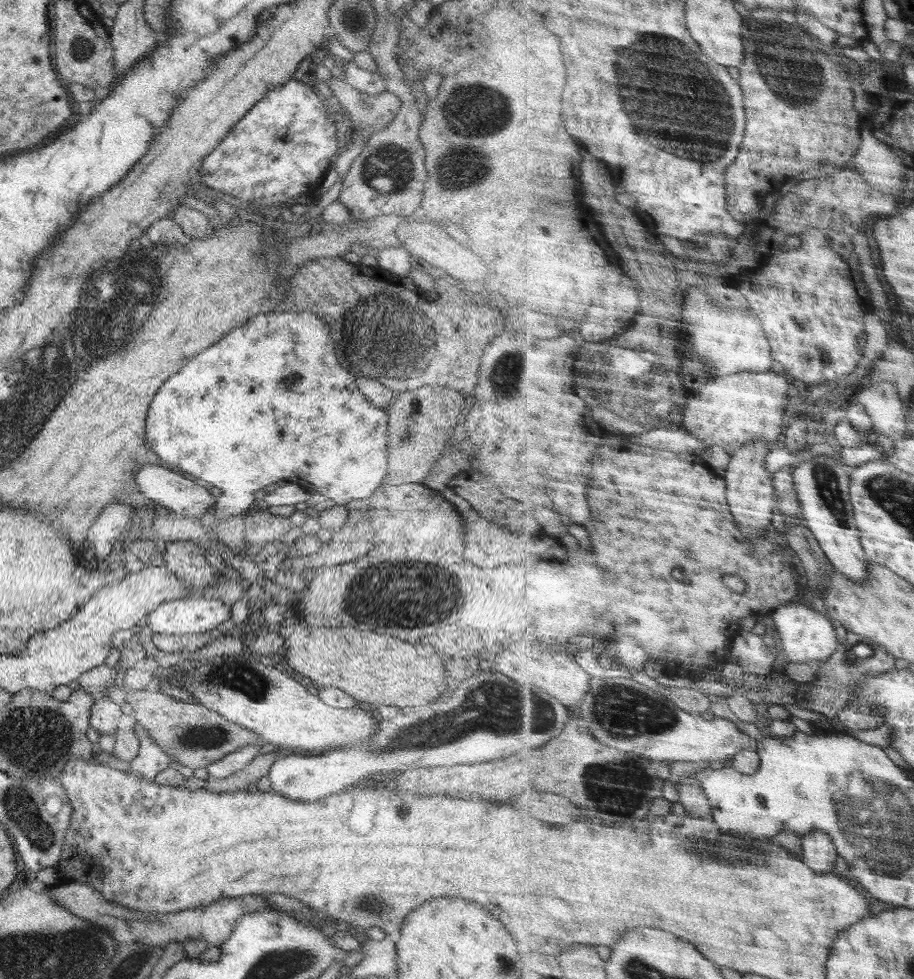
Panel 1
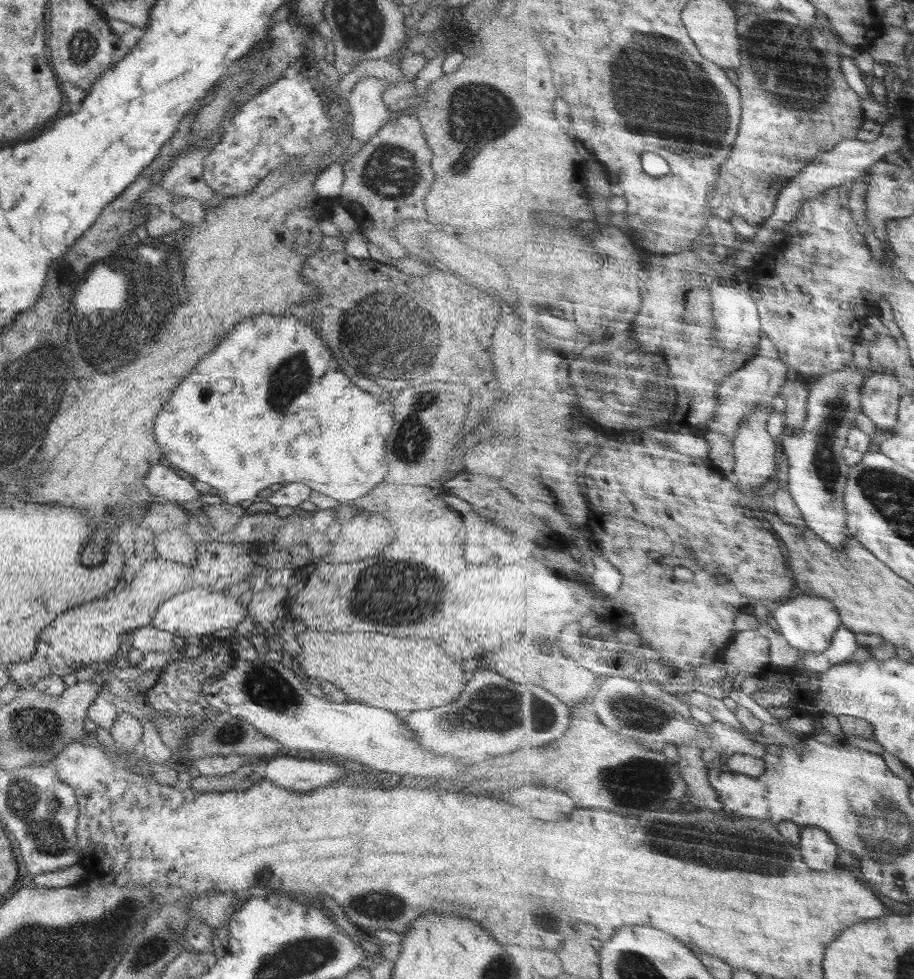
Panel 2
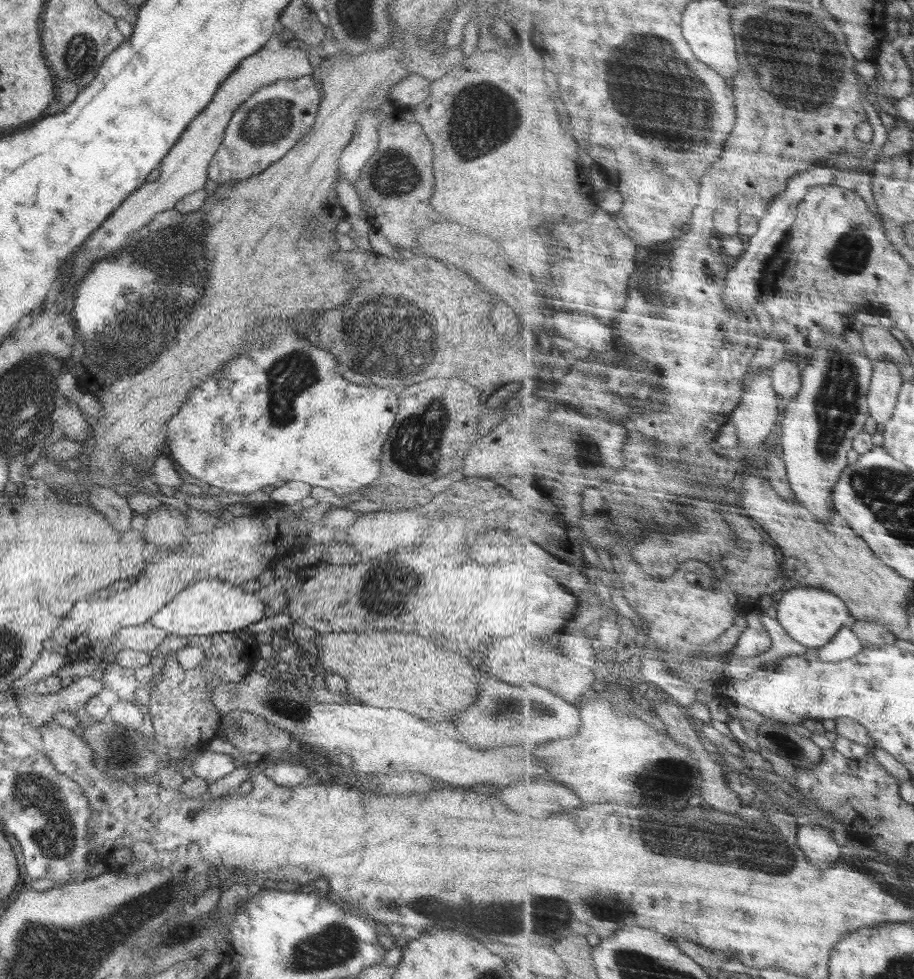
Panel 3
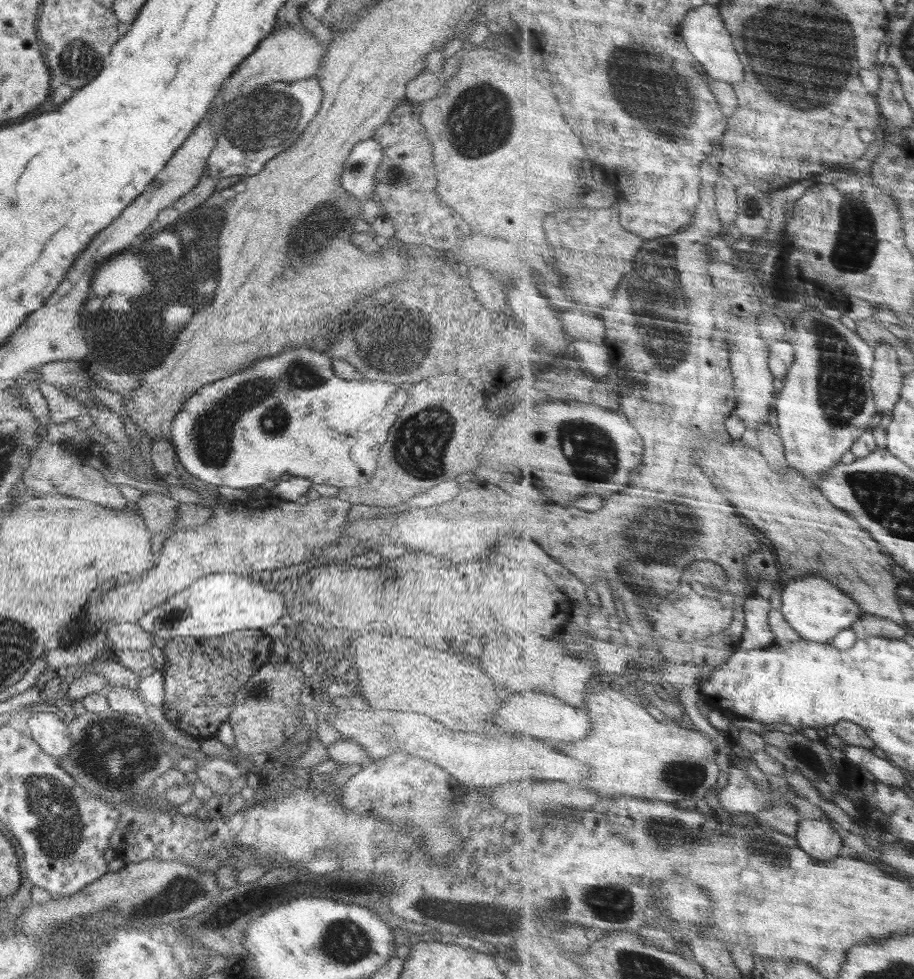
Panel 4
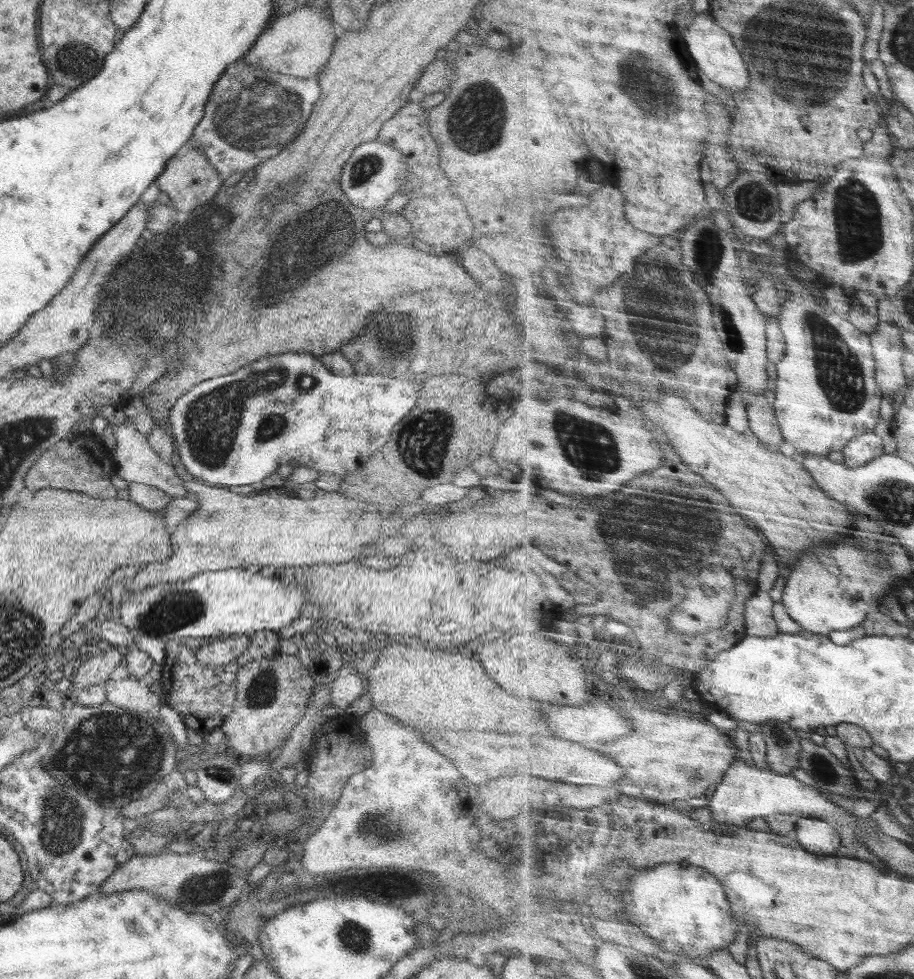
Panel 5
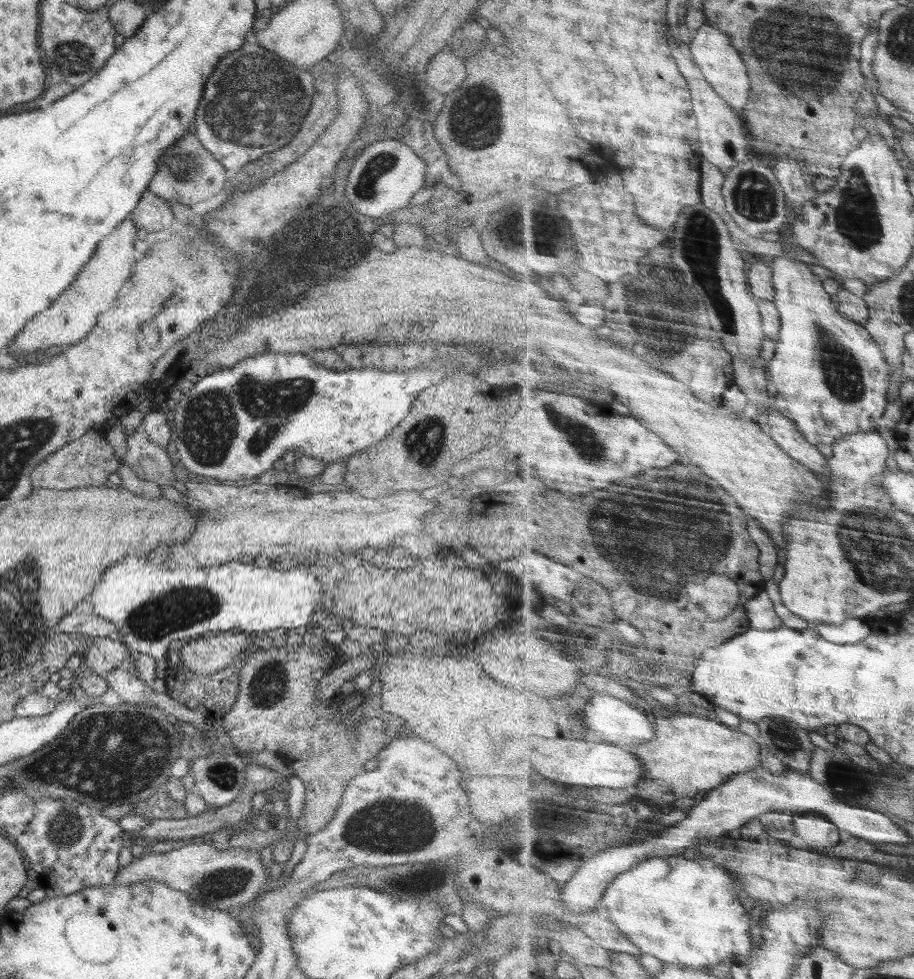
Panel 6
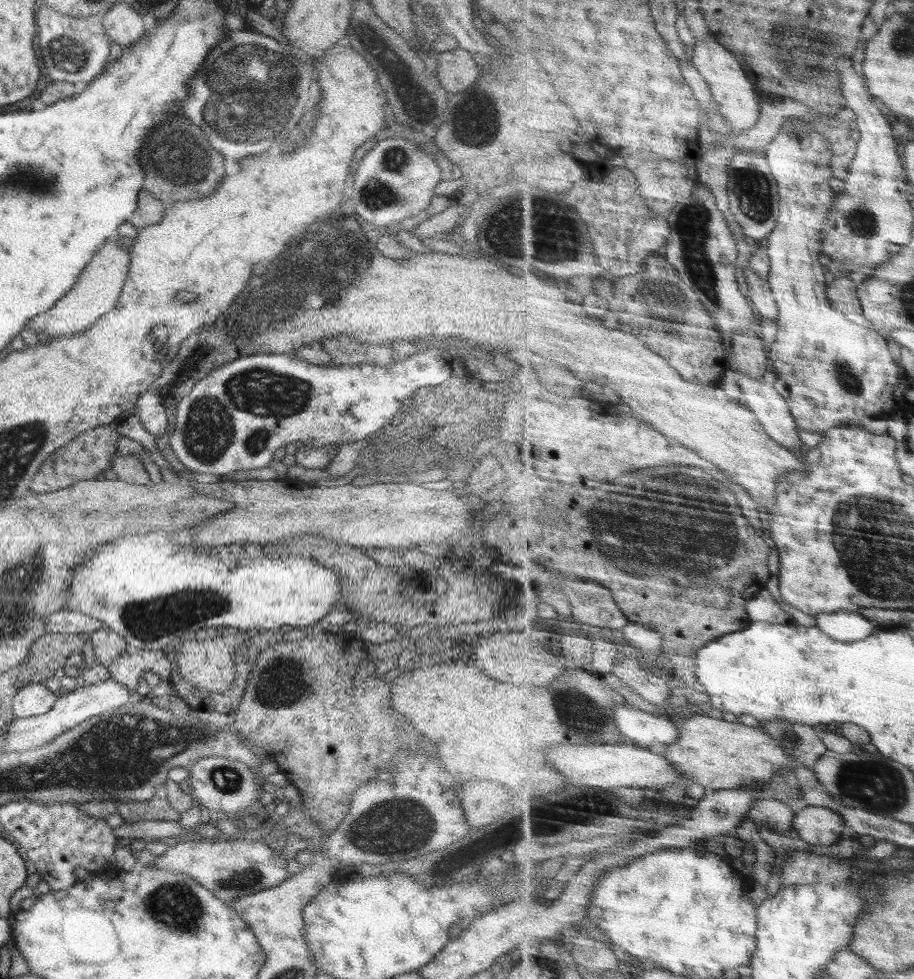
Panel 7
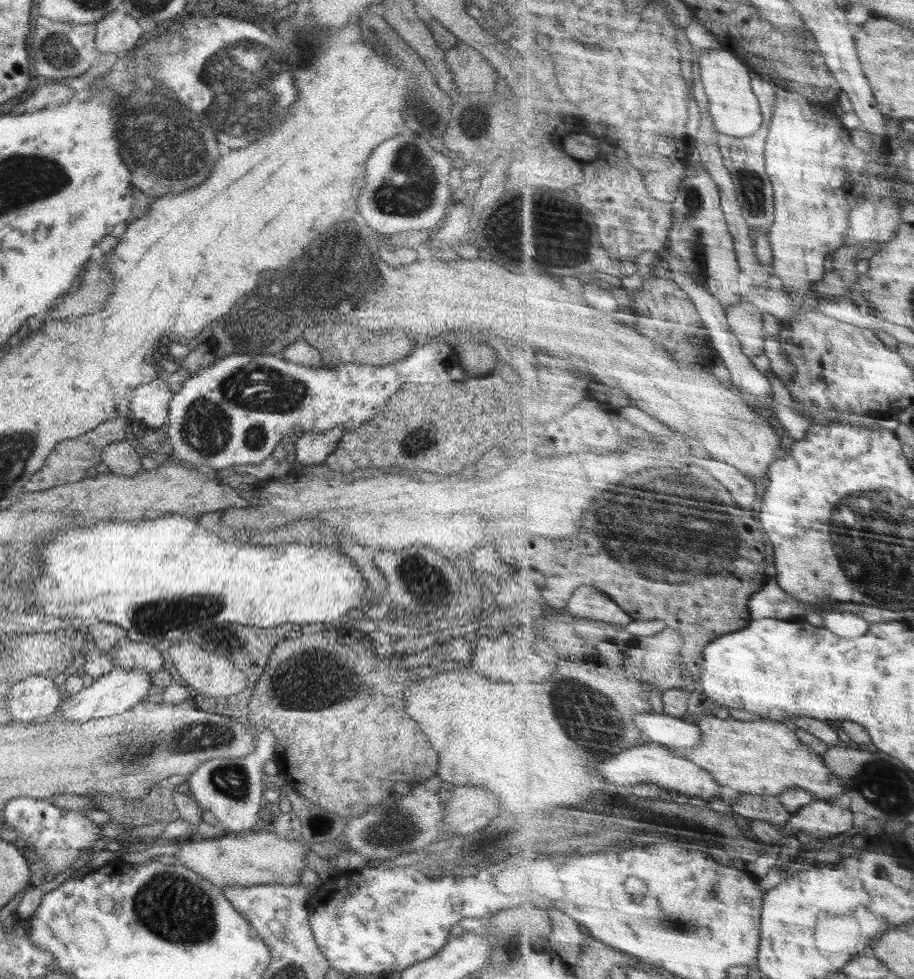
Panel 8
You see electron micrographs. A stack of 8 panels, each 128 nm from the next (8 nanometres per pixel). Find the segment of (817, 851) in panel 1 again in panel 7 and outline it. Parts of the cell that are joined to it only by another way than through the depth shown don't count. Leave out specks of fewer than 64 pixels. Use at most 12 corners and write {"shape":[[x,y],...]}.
{"shape":[[806,806],[794,821],[800,838],[822,846],[843,840],[844,814]]}

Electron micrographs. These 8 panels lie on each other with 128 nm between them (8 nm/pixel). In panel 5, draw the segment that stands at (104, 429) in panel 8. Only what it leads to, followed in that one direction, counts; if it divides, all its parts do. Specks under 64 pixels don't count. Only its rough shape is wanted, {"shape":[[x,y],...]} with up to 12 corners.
{"shape":[[96,435],[64,438],[24,478],[56,488],[117,498],[117,471]]}

